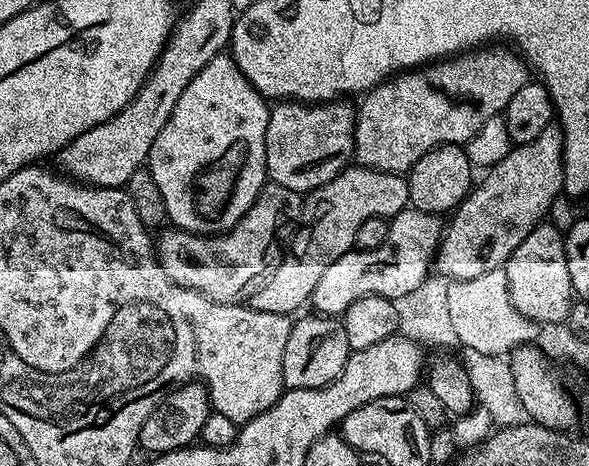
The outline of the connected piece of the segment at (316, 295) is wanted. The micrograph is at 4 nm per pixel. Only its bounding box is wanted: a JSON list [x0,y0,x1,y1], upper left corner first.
[311,207,442,318]

